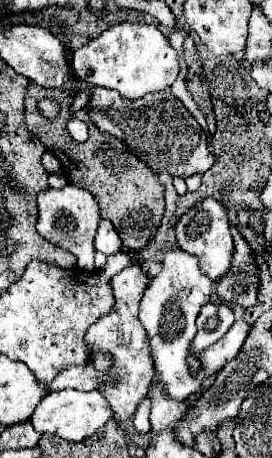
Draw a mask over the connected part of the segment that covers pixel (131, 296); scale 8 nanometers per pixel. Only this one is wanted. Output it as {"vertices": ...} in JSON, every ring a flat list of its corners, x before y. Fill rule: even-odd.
{"vertices":[[134,264,130,268,124,268,120,274,116,274,114,280,110,280,110,284,112,284,116,304,110,314,102,316,96,324,92,324,86,330,84,340,86,340,92,354,96,354,96,352,108,354,114,360,110,372,106,374,110,378,110,382,100,384,98,390,104,394,106,402,110,404,114,418,120,424,124,424,134,416,140,402,148,396,148,388,154,378,154,366,150,362,152,358,150,358,148,338,146,338,146,332,142,328,140,320,138,320,138,306,142,300,142,292,148,286,148,274,144,274,142,268,138,264]]}

